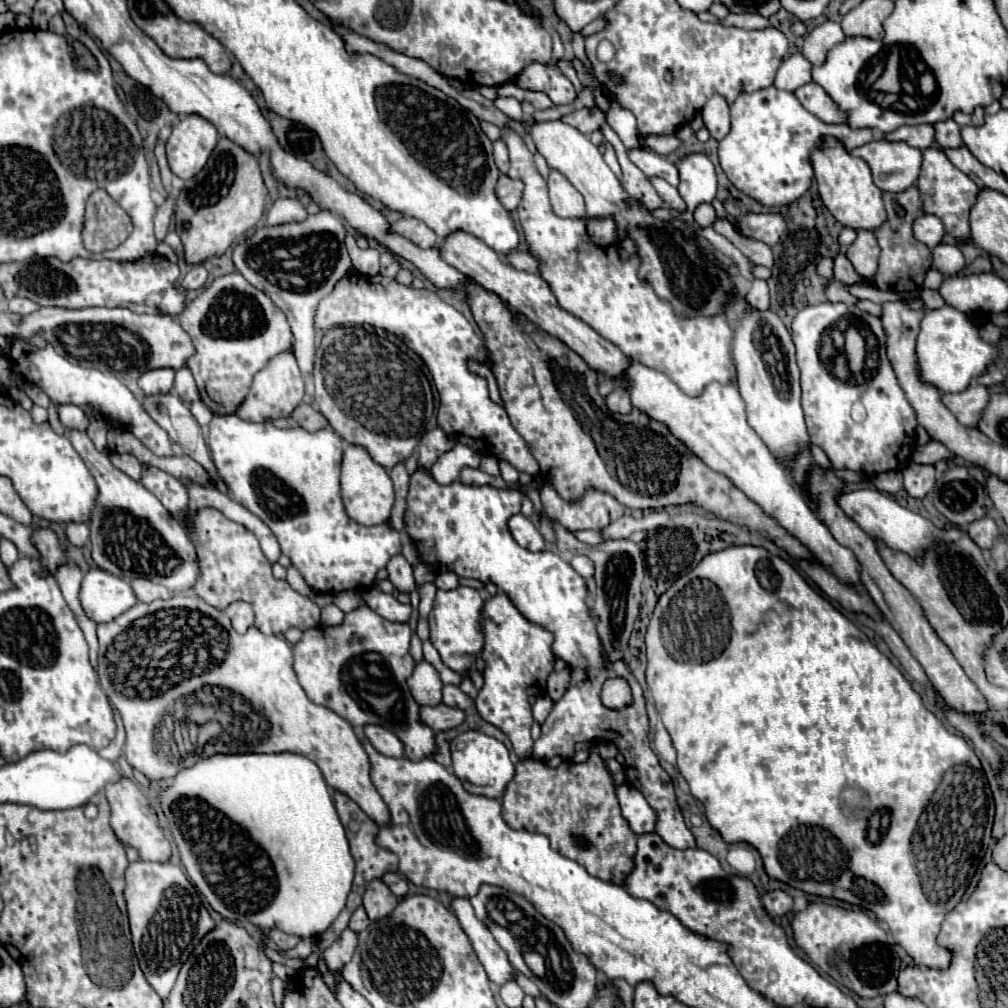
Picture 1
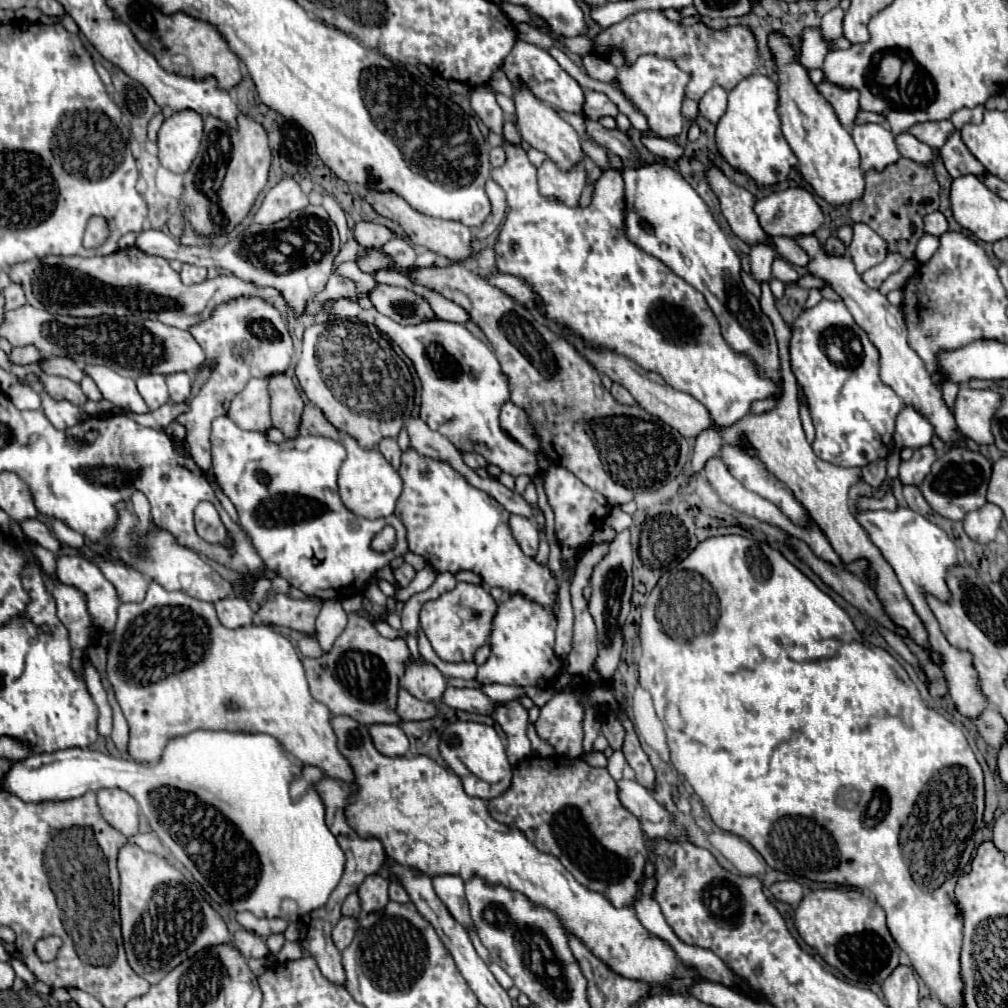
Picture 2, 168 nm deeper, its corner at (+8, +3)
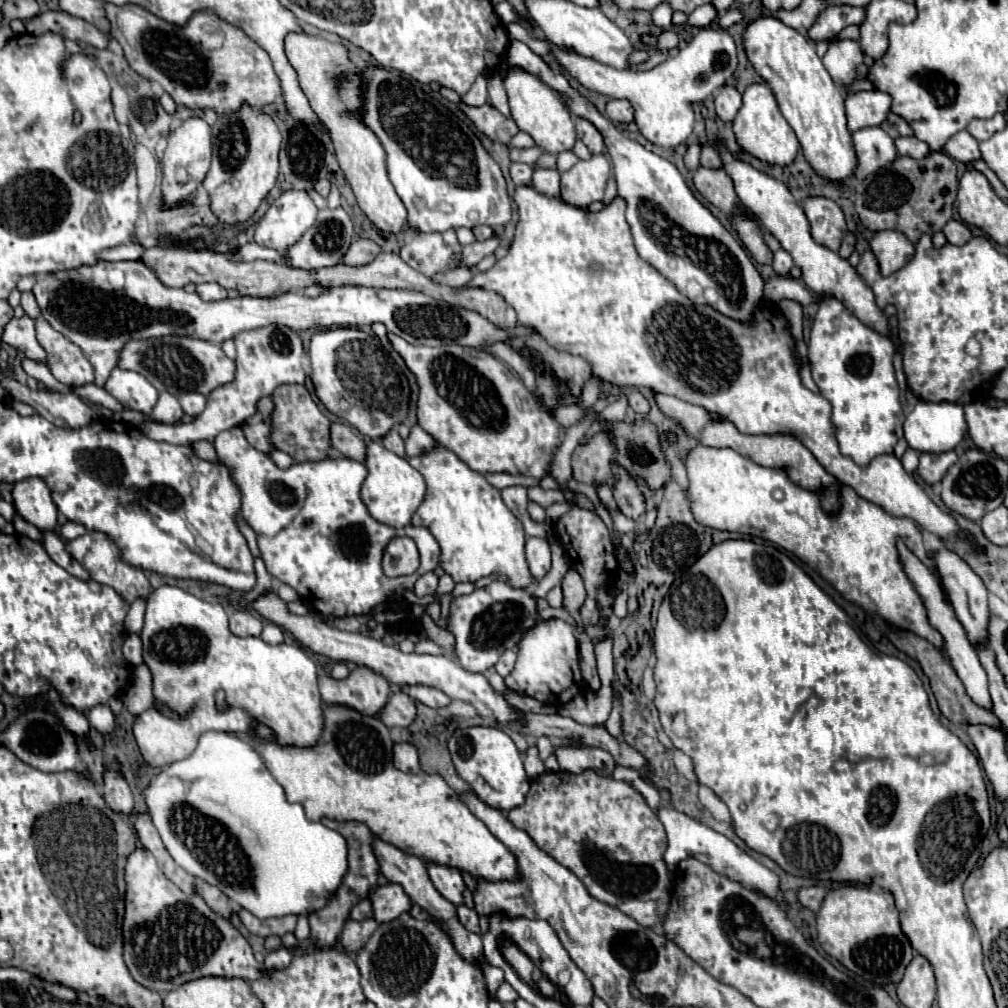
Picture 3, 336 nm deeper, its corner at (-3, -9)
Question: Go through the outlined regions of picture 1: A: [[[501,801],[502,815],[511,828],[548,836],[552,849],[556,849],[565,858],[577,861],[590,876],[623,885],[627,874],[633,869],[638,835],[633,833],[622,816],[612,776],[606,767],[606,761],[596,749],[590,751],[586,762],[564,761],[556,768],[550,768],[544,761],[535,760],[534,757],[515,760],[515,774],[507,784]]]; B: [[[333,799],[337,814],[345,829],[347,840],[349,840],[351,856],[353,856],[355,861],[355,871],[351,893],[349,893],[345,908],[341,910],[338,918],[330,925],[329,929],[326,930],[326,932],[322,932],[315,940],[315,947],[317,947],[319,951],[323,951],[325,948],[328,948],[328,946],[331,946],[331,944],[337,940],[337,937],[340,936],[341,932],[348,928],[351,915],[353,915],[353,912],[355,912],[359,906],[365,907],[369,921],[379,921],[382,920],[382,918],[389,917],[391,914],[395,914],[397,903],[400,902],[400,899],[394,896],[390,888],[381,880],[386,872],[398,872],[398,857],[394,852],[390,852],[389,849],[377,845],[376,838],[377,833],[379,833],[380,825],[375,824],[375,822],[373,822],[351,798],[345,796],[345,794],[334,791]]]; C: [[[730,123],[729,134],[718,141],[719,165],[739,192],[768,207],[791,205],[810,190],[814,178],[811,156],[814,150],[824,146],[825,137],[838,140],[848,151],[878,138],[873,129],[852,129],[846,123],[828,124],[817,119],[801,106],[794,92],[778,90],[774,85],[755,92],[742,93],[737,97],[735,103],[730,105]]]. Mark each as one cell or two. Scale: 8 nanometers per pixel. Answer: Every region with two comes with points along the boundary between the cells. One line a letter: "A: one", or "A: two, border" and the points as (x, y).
A: one
B: two, border (380, 879), (374, 878), (365, 887), (361, 896), (362, 905)
C: one

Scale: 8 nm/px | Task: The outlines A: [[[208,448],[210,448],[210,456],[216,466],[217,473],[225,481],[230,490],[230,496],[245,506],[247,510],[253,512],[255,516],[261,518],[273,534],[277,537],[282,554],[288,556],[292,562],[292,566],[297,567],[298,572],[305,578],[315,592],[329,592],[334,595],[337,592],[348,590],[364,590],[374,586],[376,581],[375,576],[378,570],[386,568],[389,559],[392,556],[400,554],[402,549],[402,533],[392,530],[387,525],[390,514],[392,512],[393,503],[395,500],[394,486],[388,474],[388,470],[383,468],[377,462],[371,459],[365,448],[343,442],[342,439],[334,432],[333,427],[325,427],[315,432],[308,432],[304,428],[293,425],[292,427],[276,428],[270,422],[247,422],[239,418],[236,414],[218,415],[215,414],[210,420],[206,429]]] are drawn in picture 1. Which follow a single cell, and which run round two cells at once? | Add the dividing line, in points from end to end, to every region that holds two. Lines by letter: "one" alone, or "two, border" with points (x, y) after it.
A: two, border (343, 442), (339, 468), (339, 490), (344, 511), (362, 525), (369, 526), (385, 523)

